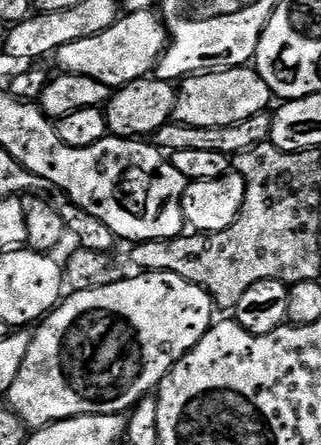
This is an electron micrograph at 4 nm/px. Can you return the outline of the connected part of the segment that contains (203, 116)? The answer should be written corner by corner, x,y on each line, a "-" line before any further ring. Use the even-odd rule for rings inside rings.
244,66
241,68
225,68
213,72
205,72
202,74
196,74
194,76
188,76
186,80
182,81
182,83
178,85
173,120
174,123
184,124
185,126
233,126
237,122
245,122
249,118
253,118
259,112
267,112
269,108
267,103
272,103
272,100
273,97
271,91
269,90
269,86
265,86
265,82
261,79
261,77
259,77
259,74
255,71
254,67

